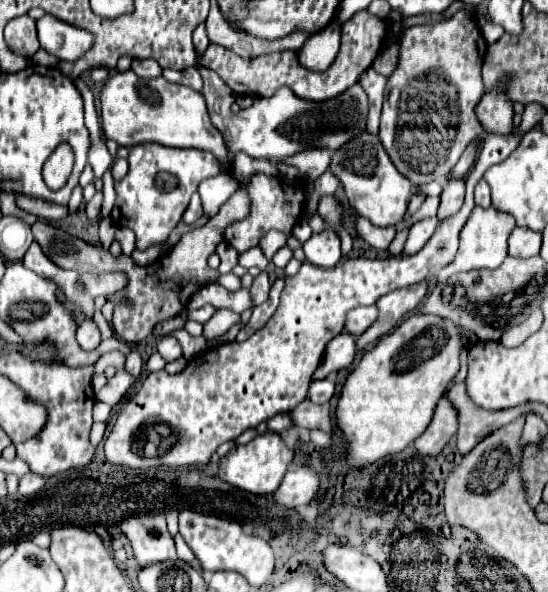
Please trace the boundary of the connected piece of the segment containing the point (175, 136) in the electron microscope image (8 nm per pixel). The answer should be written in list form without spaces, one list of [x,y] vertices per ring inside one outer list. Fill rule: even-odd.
[[[131,69],[123,71],[123,73],[119,73],[119,71],[113,73],[101,89],[101,127],[103,127],[105,139],[113,139],[117,145],[123,145],[123,147],[133,147],[133,145],[141,145],[141,143],[159,143],[165,147],[179,147],[179,149],[181,147],[203,149],[203,151],[211,151],[215,157],[219,157],[225,165],[225,171],[229,169],[223,137],[219,135],[219,131],[215,131],[215,127],[207,119],[207,105],[205,105],[203,95],[191,87],[169,83],[163,77],[145,81],[145,79],[137,77]]]

